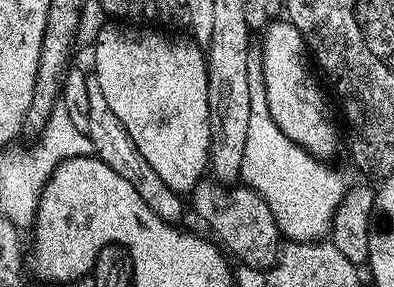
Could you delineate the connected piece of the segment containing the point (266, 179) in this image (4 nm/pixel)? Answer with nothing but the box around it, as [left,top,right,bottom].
[241,66,347,243]

